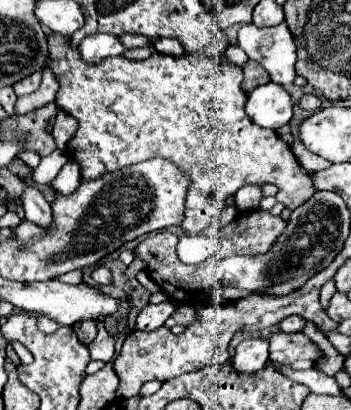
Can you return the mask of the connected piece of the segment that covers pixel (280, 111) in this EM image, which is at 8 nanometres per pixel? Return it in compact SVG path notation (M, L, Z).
M274 82L256 86L252 92L248 92L246 102L246 114L264 128L278 130L280 126L288 124L292 118L292 100L288 92Z

